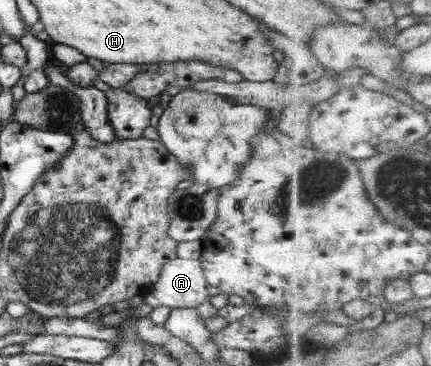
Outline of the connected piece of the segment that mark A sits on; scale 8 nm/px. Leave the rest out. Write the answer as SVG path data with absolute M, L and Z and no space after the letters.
M176 257L166 262L159 278L144 294L144 303L148 303L153 308L161 305L170 308L195 308L211 297L208 294L208 290L206 290L206 285L208 284L200 260L194 261L194 259L180 259Z

